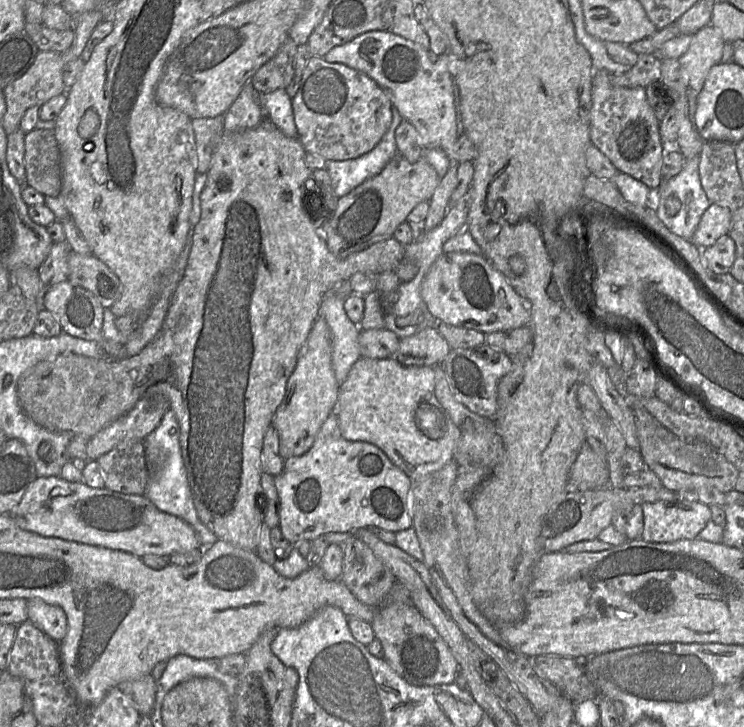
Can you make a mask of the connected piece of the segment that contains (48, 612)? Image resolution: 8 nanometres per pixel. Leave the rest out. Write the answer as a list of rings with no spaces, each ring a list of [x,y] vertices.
[[[40,599],[28,600],[28,620],[51,639],[61,642],[67,634],[68,620],[64,610]]]

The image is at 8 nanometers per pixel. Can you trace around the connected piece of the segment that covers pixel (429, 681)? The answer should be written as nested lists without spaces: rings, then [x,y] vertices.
[[[413,604],[382,607],[371,622],[375,639],[380,641],[385,662],[405,681],[414,686],[453,684],[458,664],[434,626]]]

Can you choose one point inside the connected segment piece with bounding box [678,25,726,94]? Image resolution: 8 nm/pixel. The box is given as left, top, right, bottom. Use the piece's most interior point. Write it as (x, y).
(706, 48)

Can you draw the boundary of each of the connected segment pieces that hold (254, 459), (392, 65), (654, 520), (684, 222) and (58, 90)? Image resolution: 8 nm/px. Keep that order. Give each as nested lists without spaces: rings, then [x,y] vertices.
[[[263,119],[254,128],[231,134],[226,134],[224,131],[224,135],[213,154],[207,181],[201,194],[201,216],[192,230],[192,245],[187,264],[172,296],[157,337],[140,353],[129,358],[108,359],[104,357],[94,359],[68,354],[40,362],[27,369],[20,376],[17,384],[20,405],[25,414],[37,425],[50,432],[70,432],[74,436],[83,436],[88,439],[130,411],[144,394],[164,395],[169,400],[170,409],[175,412],[179,423],[182,456],[199,519],[219,540],[252,551],[256,551],[257,548],[260,527],[264,522],[263,512],[266,508],[261,487],[264,436],[268,428],[273,425],[272,421],[276,410],[285,396],[287,381],[296,367],[299,351],[308,339],[312,326],[319,317],[322,299],[328,292],[335,289],[340,282],[349,280],[358,272],[381,274],[386,271],[395,271],[405,257],[405,246],[393,237],[377,242],[344,259],[339,259],[330,252],[320,227],[315,223],[314,213],[320,212],[314,209],[311,190],[308,199],[306,180],[308,179],[309,183],[313,179],[311,176],[312,170],[306,165],[305,155],[306,150],[298,138],[287,137],[268,119]]]
[[[368,31],[351,41],[332,48],[325,56],[327,62],[338,62],[371,77],[385,92],[403,119],[416,128],[423,152],[426,148],[440,148],[448,156],[450,166],[440,179],[429,200],[425,219],[425,232],[435,228],[451,205],[451,195],[456,187],[458,162],[453,157],[453,147],[458,138],[454,100],[453,58],[448,54],[434,55],[417,43],[396,35],[392,31]]]
[[[680,499],[641,504],[644,526],[641,539],[668,543],[698,538],[711,520],[711,510],[699,500]]]
[[[700,155],[686,159],[682,170],[676,176],[662,180],[659,188],[653,190],[652,202],[658,218],[671,232],[686,240],[691,240],[702,214],[711,204],[701,185],[699,163]]]
[[[100,5],[98,9],[88,11],[80,16],[72,16],[72,29],[75,36],[69,49],[64,52],[39,51],[35,61],[26,73],[3,89],[6,112],[2,119],[2,125],[7,135],[19,129],[20,121],[27,109],[31,107],[41,107],[53,97],[66,93],[68,89],[63,82],[63,68],[67,63],[80,57],[91,33],[103,20],[101,6],[102,5]]]

